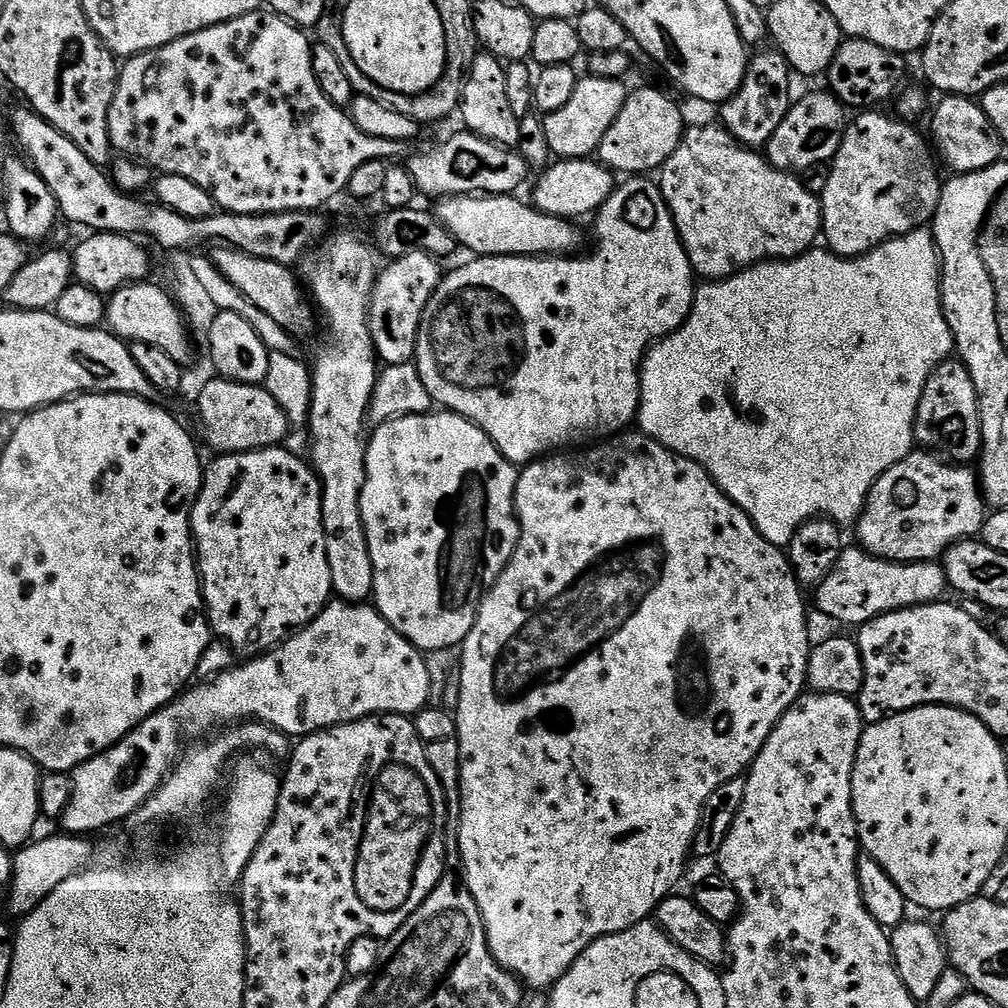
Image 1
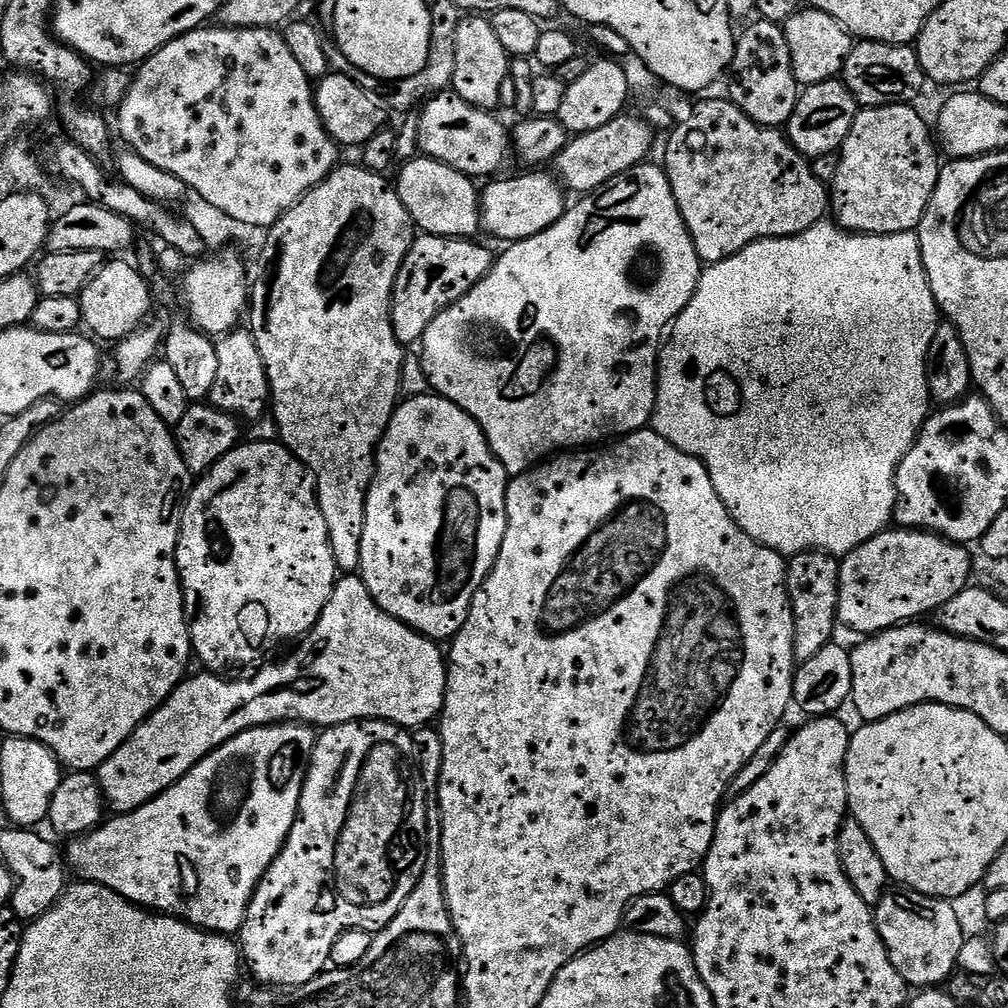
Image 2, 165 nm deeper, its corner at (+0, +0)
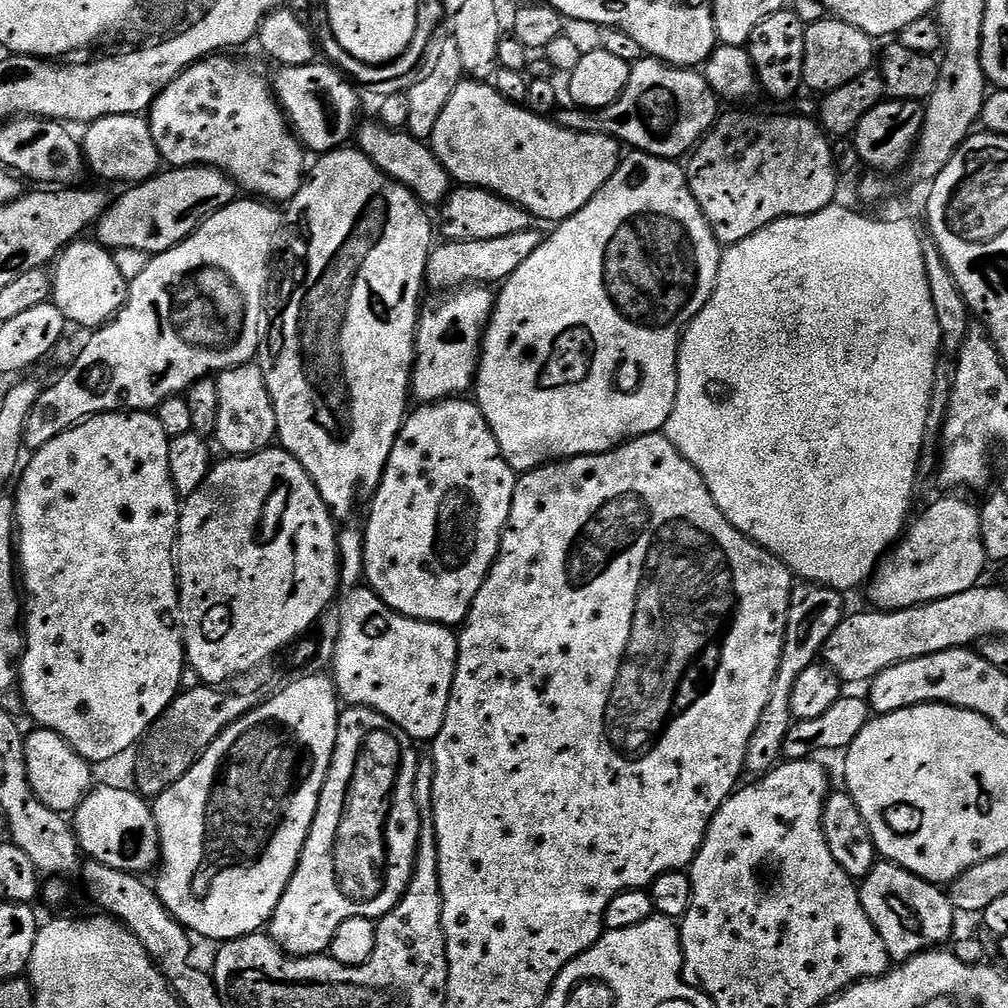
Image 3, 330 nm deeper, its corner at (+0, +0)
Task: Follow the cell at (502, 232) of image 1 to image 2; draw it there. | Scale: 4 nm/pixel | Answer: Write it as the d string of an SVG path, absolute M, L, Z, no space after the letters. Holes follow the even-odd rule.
M423 154L416 155L413 160L403 161L399 165L399 172L400 177L394 180L396 193L398 198L402 198L402 206L406 206L413 224L421 233L445 236L451 240L476 238L481 235L481 193L478 188L476 192L477 181L473 177Z

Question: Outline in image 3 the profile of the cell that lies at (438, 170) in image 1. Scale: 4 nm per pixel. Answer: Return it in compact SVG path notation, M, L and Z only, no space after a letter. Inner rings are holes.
M645 58L632 65L630 82L626 82L626 90L622 90L622 94L610 106L599 110L575 106L561 107L555 113L554 119L556 123L571 132L603 132L604 135L612 136L629 149L649 152L651 156L662 156L666 160L676 160L687 157L700 143L704 133L716 123L718 119L716 104L718 105L717 97L699 71L691 68L676 68L672 64L664 63L663 60Z

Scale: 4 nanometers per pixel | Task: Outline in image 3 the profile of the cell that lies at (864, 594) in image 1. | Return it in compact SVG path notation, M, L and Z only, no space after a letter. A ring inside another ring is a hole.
M948 494L945 500L936 500L916 521L907 525L898 543L881 559L878 567L867 581L868 600L873 609L882 612L897 612L910 606L934 602L938 598L950 598L950 594L962 594L981 583L980 575L990 564L986 550L982 546L980 529L980 509L974 503L959 500L959 495Z

